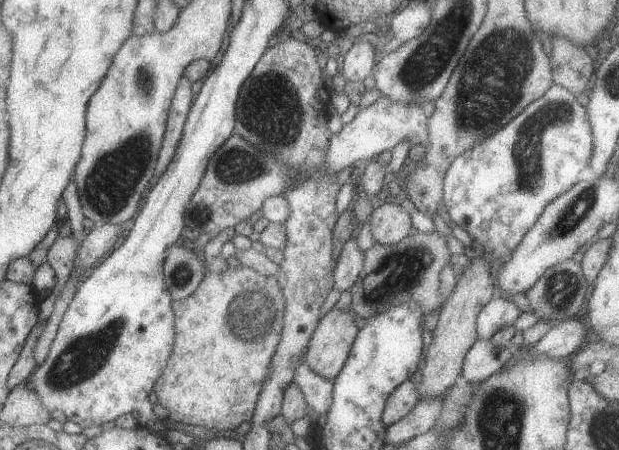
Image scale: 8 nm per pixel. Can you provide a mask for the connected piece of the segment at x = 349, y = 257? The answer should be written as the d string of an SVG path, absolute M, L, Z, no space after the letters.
M349 238L339 254L334 273L334 289L342 293L355 283L363 267L364 251L355 238Z

